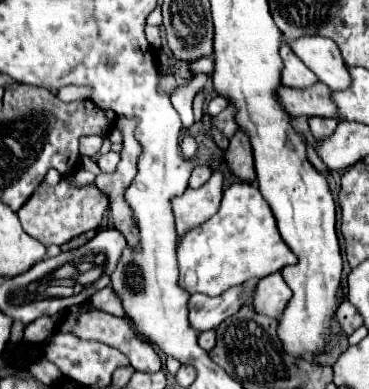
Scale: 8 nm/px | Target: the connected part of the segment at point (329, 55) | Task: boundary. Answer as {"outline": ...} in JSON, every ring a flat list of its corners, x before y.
{"outline":[[304,35,292,39,288,45,294,55,298,55,310,71,314,71,318,81,326,83,334,91,348,87,350,79,346,63,332,39,320,35]]}

